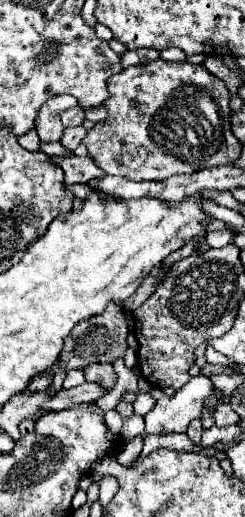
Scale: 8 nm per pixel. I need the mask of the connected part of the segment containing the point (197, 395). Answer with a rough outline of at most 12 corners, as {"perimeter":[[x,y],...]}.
{"perimeter":[[192,377],[168,397],[154,387],[146,435],[186,433],[214,383]]}

